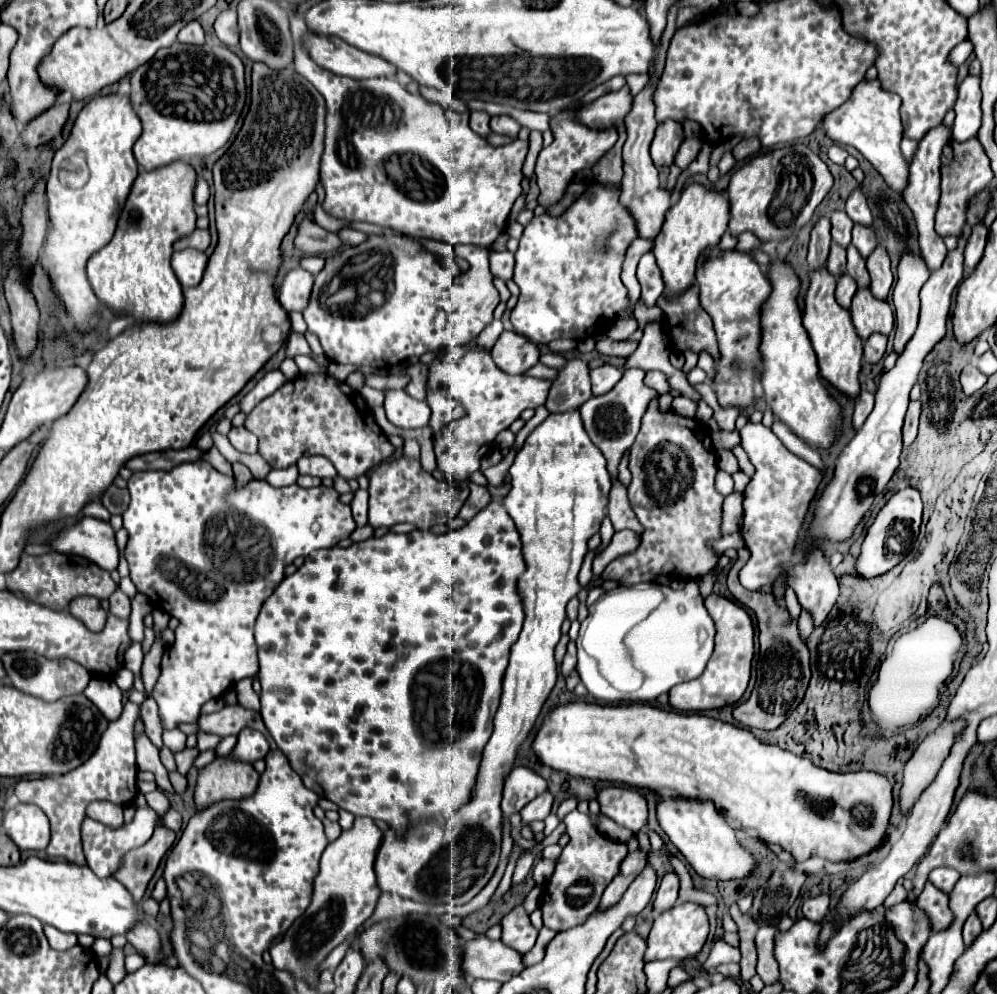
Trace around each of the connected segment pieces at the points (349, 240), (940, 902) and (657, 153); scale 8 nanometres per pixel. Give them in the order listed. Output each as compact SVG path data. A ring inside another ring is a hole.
M343 228L343 230L339 230L337 236L343 240L343 244L349 244L349 246L361 244L361 242L367 238L367 234L357 232L357 230L351 230L351 228Z
M925 884L917 906L921 912L927 914L929 922L931 922L931 930L939 932L943 928L947 928L947 924L951 924L951 910L947 904L949 896L943 892L937 892L937 888L933 888L933 884Z
M665 120L657 124L655 138L651 142L651 158L657 166L671 166L673 158L683 142L683 128L675 120Z

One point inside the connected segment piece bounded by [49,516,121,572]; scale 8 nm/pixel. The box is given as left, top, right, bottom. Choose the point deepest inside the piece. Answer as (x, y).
(94, 539)

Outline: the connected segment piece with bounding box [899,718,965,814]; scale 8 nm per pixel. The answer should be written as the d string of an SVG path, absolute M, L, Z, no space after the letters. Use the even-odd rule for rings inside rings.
M961 718L945 720L917 746L903 772L903 786L899 790L901 814L909 814L915 800L923 794L931 780L935 780L943 760L949 756L955 744L955 736L961 734L963 726L965 722Z

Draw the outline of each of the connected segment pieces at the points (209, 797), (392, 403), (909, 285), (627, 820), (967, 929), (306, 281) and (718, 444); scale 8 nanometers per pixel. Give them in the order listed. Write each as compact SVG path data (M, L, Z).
M231 754L217 756L211 764L207 764L205 768L199 770L197 788L195 788L197 808L201 810L201 808L205 808L205 806L209 806L213 802L219 802L223 798L247 798L257 788L257 782L259 782L259 774L255 772L255 768L249 762L233 760Z
M385 390L385 414L397 428L423 428L429 422L427 402L411 398L405 390Z
M903 256L899 262L899 280L893 290L895 302L895 352L903 354L919 318L919 290L927 282L929 270L919 256Z
M605 788L597 796L601 804L601 814L617 822L619 826L637 834L647 824L647 802L631 788Z
M971 914L963 926L963 940L965 940L965 946L971 946L971 942L981 934L981 924L979 924L979 918L975 914Z
M295 268L287 272L281 288L279 288L279 302L287 312L303 312L307 308L309 296L313 288L313 274L303 268Z
M717 430L717 432L713 432L713 444L717 450L733 450L737 444L741 444L739 430L733 430L733 432Z

